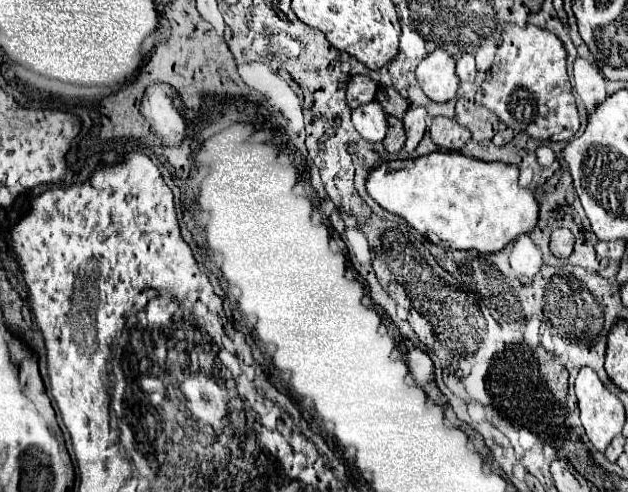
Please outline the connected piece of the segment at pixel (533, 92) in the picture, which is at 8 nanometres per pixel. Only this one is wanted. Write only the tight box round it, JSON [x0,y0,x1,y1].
[477,23,579,141]

